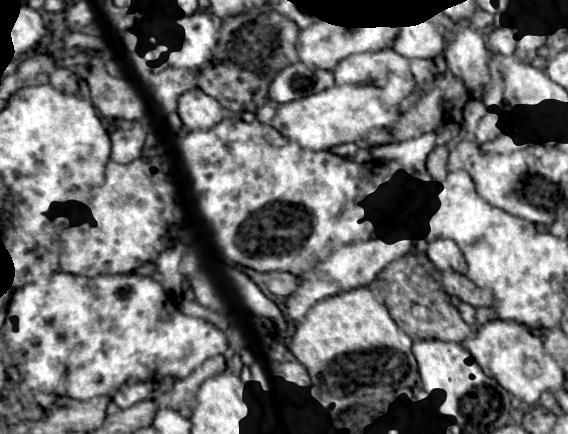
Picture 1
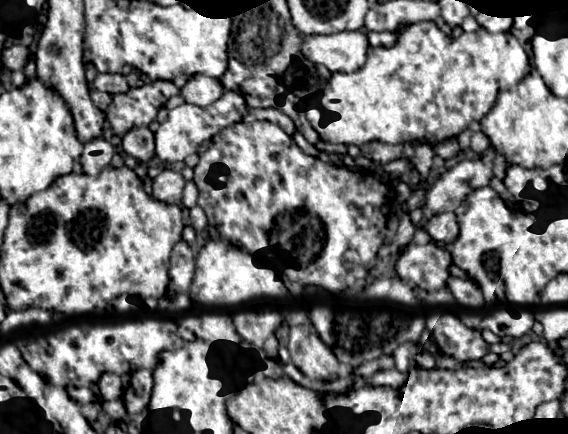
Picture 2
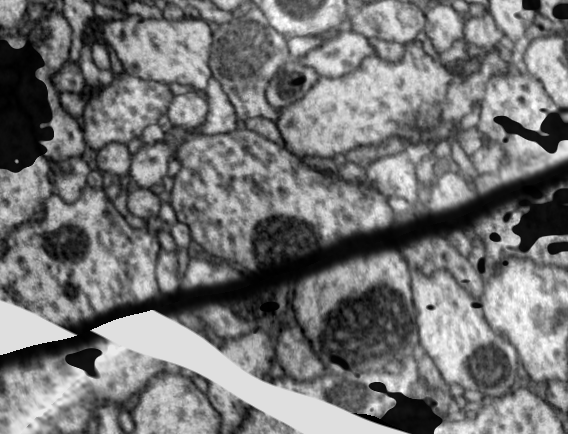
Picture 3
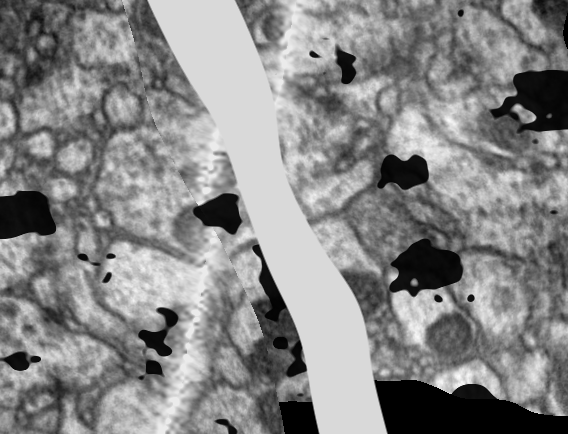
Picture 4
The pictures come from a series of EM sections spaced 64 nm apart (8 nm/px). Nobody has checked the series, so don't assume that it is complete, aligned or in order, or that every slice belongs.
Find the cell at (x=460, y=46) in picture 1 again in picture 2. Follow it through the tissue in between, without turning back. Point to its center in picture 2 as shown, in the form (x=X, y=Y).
(x=455, y=11)

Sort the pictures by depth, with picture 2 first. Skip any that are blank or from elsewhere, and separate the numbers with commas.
2, 3, 4, 1

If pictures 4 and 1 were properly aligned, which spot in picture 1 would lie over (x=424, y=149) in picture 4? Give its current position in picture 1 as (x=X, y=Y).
(x=466, y=214)

